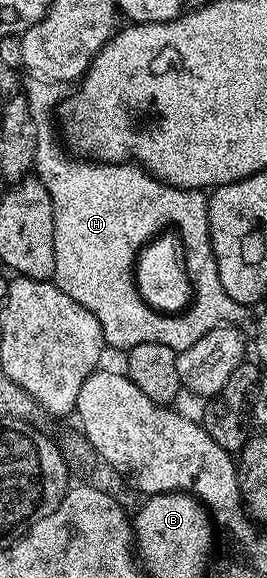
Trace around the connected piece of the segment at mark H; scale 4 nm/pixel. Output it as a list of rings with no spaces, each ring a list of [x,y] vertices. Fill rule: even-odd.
[[[30,75],[23,81],[22,87],[21,90],[30,103],[32,117],[38,126],[33,174],[44,185],[44,189],[48,189],[48,197],[52,197],[54,248],[56,249],[53,282],[57,283],[64,293],[72,296],[77,303],[84,305],[84,309],[88,309],[88,313],[92,313],[96,321],[100,321],[105,346],[129,349],[141,343],[156,341],[156,345],[168,345],[168,349],[179,352],[196,345],[198,338],[212,329],[223,325],[242,325],[248,311],[247,304],[232,301],[232,297],[228,297],[228,293],[224,293],[220,285],[220,273],[216,269],[214,250],[210,244],[207,192],[202,189],[174,187],[170,183],[164,183],[133,161],[100,163],[79,161],[71,157],[64,150],[56,134],[55,124],[54,127],[50,124],[53,119],[55,122],[56,112],[64,99],[63,84],[50,83],[46,79],[37,79]],[[163,224],[177,225],[181,228],[182,240],[186,246],[186,264],[190,270],[192,298],[188,314],[182,315],[182,319],[162,319],[159,315],[154,315],[154,311],[146,311],[146,307],[138,303],[138,295],[134,295],[134,287],[130,287],[132,261],[136,259],[138,243],[143,243],[146,235],[150,235],[150,231],[158,231],[158,227],[163,227]]]

